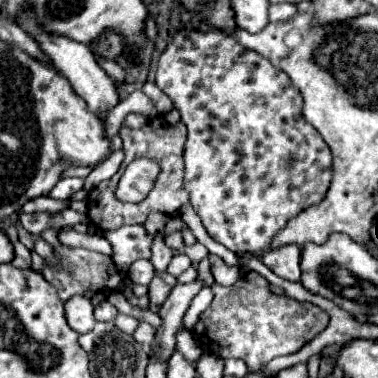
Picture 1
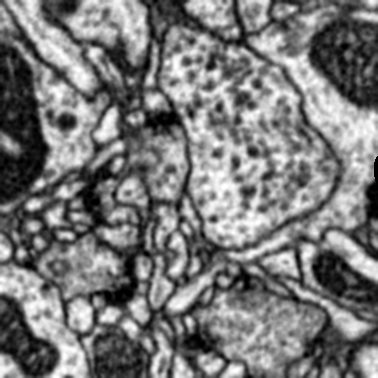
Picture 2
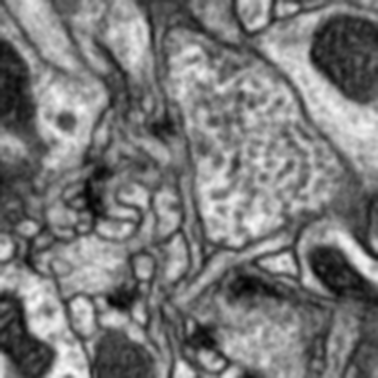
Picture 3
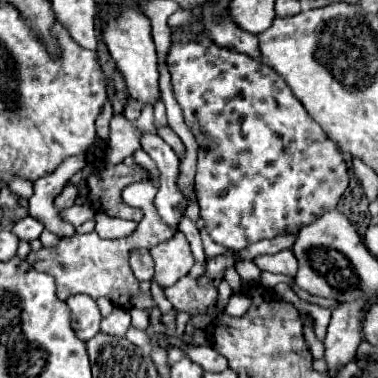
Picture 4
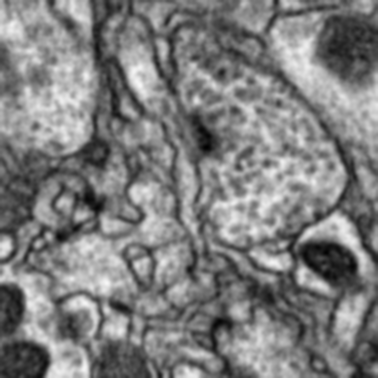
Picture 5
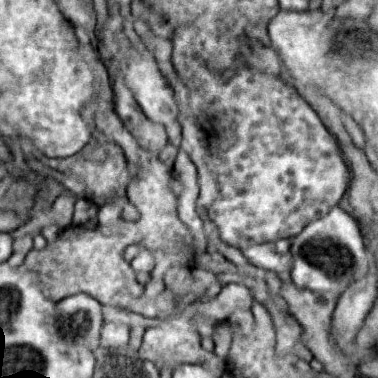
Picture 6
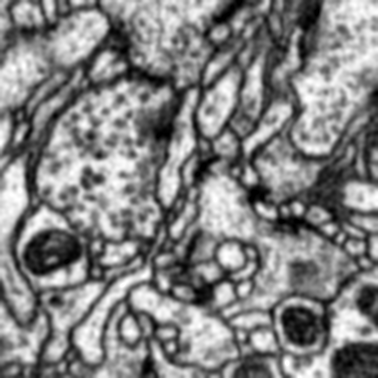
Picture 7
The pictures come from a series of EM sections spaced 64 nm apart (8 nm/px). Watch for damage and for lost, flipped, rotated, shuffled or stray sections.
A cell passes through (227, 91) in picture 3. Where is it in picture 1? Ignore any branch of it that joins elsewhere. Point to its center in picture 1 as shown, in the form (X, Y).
(252, 162)

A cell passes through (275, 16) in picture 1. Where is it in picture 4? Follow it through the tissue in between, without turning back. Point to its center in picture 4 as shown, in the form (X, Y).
(285, 6)

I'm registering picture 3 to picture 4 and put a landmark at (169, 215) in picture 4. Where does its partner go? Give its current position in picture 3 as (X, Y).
(169, 215)

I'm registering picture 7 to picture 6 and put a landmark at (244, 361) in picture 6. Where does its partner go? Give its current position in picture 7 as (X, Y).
(133, 361)

